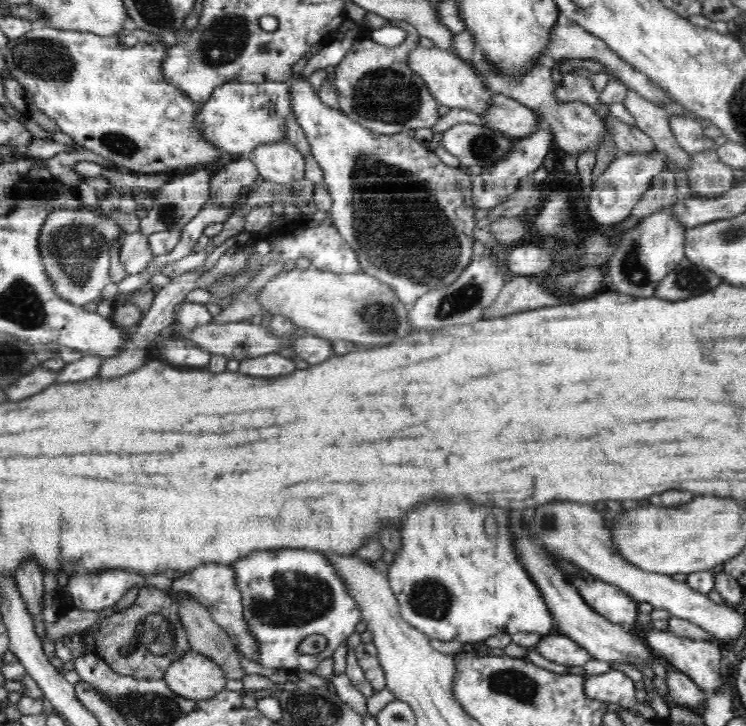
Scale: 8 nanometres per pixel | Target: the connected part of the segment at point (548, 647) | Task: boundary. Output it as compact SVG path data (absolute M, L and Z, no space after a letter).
M562 632L556 635L544 635L533 647L546 660L567 667L584 666L588 660L593 659L591 653L583 645L579 645Z

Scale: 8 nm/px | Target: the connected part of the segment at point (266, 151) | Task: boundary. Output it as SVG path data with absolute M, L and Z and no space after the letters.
M284 137L258 144L249 153L263 180L283 184L302 180L305 174L304 155Z

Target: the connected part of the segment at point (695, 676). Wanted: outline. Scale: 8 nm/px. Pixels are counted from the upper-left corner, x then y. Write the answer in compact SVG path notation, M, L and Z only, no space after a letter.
M657 629L644 630L644 638L649 645L649 648L662 658L666 658L673 666L686 674L701 690L706 690L706 694L710 695L710 690L716 690L722 686L722 678L720 678L720 660L722 660L722 647L717 642L712 641L697 641L689 638L677 637L674 633L660 631Z

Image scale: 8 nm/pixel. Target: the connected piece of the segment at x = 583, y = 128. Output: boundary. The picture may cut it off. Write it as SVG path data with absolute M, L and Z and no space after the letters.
M477 55L472 63L473 68L487 80L487 86L492 93L512 97L524 106L541 114L541 118L545 120L544 126L550 128L551 132L554 133L554 146L560 146L562 150L566 150L570 154L582 154L582 150L588 150L588 148L596 150L598 148L598 142L606 134L606 127L608 127L606 119L596 113L596 106L580 101L572 101L568 104L558 101L554 95L556 85L552 81L550 67L538 64L530 74L526 74L526 78L511 82L507 78L493 74L493 68L489 66L488 62L485 62L484 58L481 58L481 55Z

